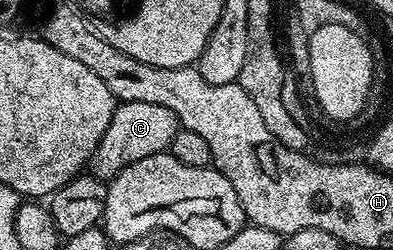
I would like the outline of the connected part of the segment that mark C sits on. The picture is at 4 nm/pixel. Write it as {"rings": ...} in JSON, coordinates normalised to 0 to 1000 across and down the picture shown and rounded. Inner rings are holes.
{"rings":[[[313,404],[293,432],[285,492],[275,492],[275,524],[265,524],[265,556],[254,556],[244,604],[229,628],[226,688],[249,720],[277,732],[295,700],[305,700],[305,684],[316,684],[316,668],[326,668],[356,636],[377,636],[377,620],[425,608],[455,512],[448,460],[427,428],[407,428],[399,412]]]}

